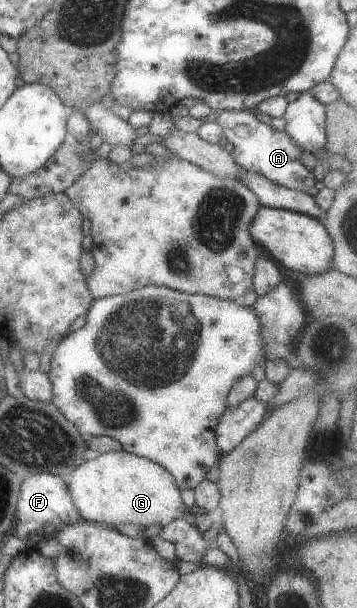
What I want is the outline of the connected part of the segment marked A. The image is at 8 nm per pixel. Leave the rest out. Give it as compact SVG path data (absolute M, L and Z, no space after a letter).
M219 110L215 111L214 121L221 127L223 140L233 141L231 153L235 164L246 171L264 176L267 180L282 187L307 192L311 186L319 185L311 172L299 161L301 149L285 134L285 131L273 130L269 125L261 123L251 111Z

